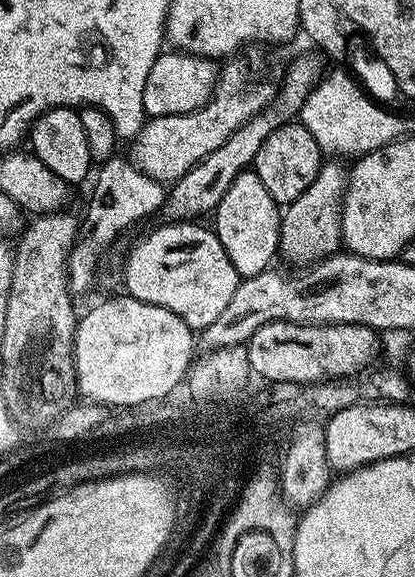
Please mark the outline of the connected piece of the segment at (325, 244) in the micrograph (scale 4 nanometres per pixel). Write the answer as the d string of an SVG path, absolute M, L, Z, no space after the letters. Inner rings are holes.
M323 162L320 173L296 201L285 204L281 212L280 237L278 249L281 258L295 263L298 269L306 269L321 263L329 255L339 254L342 242L342 223L340 220L340 196L345 186L344 171L337 167L337 162Z

